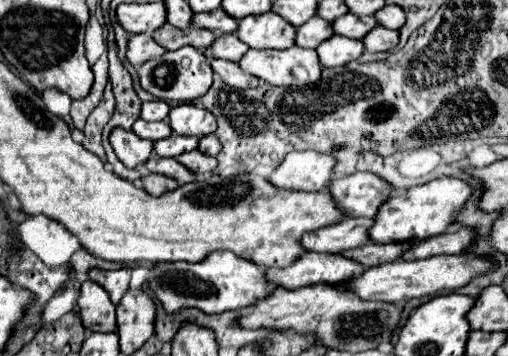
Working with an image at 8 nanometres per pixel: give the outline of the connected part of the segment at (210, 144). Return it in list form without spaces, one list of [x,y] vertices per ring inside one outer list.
[[[215,134],[203,136],[203,138],[199,140],[199,148],[197,148],[197,150],[199,150],[199,152],[207,152],[209,156],[217,156],[219,150],[221,150],[221,142],[217,140]]]

